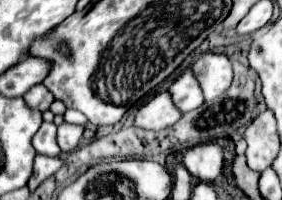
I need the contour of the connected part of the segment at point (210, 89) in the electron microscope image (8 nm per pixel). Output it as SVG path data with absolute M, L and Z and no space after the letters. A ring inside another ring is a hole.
M205 53L193 65L199 85L203 85L203 95L207 101L223 95L233 83L233 65L227 55Z

